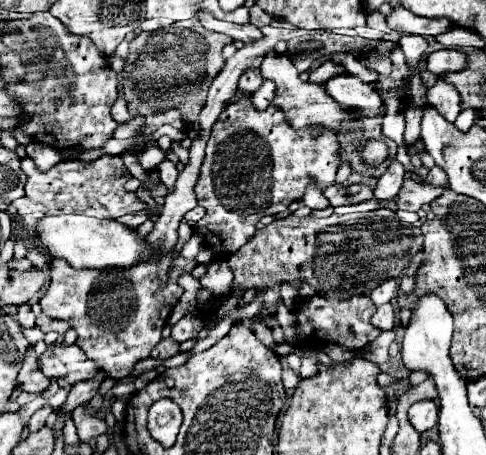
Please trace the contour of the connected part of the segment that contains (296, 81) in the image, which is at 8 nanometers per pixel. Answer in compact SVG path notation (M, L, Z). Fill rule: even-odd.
M269 52L269 56L263 60L261 64L261 74L263 78L269 78L275 82L275 98L273 98L273 106L277 106L279 110L283 110L285 120L293 126L293 128L305 128L305 126L313 126L313 124L321 124L333 130L359 130L359 118L353 118L353 112L343 110L341 104L337 104L335 100L329 100L329 96L325 96L325 90L319 84L311 84L311 82L303 82L299 78L297 68L293 66L293 62L289 60L289 56L285 54L275 54Z

